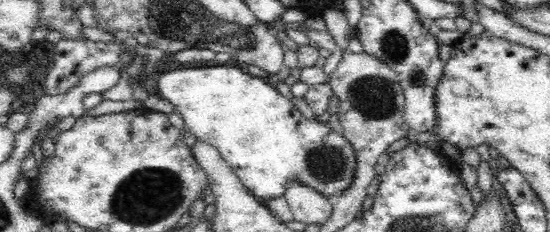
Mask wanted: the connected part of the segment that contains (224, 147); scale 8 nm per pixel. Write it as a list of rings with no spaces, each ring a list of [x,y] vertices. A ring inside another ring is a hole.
[[[226,64],[199,68],[175,68],[160,75],[159,80],[157,80],[157,88],[157,94],[161,98],[171,101],[174,110],[182,115],[185,127],[189,128],[190,132],[193,133],[197,139],[201,139],[201,141],[205,141],[219,149],[222,158],[230,165],[233,173],[241,179],[245,188],[260,201],[266,202],[267,200],[282,198],[286,194],[286,187],[289,186],[291,182],[307,184],[307,186],[312,187],[327,198],[329,198],[329,196],[336,196],[336,198],[338,198],[347,188],[350,188],[351,183],[354,182],[358,161],[356,160],[354,148],[351,147],[351,143],[345,139],[342,133],[335,133],[335,131],[327,127],[325,120],[321,119],[319,122],[315,122],[315,119],[307,119],[299,109],[293,105],[291,99],[287,99],[287,97],[281,95],[276,87],[263,77],[250,75],[241,68],[228,66]]]

